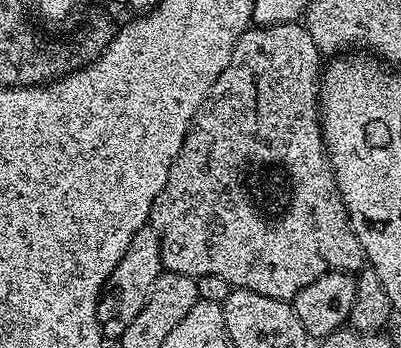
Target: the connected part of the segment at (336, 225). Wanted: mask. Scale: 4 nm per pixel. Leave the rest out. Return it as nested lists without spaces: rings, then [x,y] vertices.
[[[303,22],[279,23],[269,27],[249,26],[238,37],[234,45],[234,53],[230,53],[230,61],[226,69],[214,81],[210,93],[202,101],[198,113],[190,121],[190,129],[182,141],[182,149],[178,149],[178,157],[170,165],[170,173],[166,177],[166,185],[162,185],[162,193],[152,206],[150,225],[158,233],[158,241],[162,249],[162,265],[164,270],[199,277],[217,275],[226,277],[233,288],[262,293],[266,297],[274,297],[291,301],[296,295],[310,285],[310,281],[318,281],[327,271],[347,271],[356,273],[365,266],[364,250],[354,233],[344,208],[344,198],[336,184],[336,175],[332,171],[332,160],[324,145],[324,135],[320,131],[320,88],[322,86],[322,56],[314,45],[314,37],[310,37]]]

